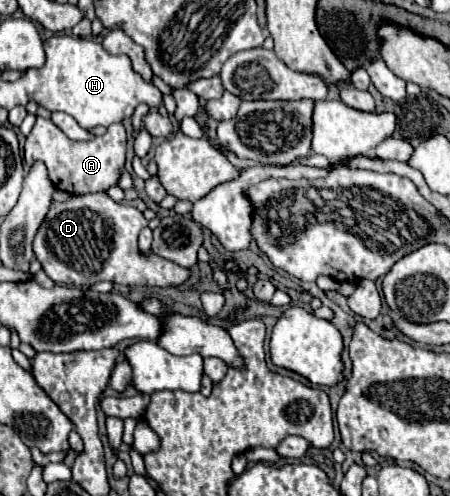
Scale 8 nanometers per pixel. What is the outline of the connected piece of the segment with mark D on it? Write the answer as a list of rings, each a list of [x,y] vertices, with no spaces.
[[[106,193],[72,197],[66,203],[52,203],[34,239],[34,253],[48,277],[58,285],[88,287],[98,281],[118,285],[172,287],[190,279],[190,269],[174,265],[154,253],[144,257],[138,251],[138,233],[148,221],[132,205],[116,203]]]

